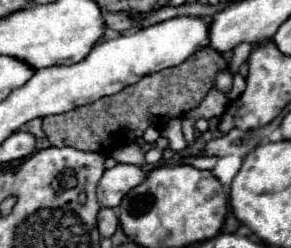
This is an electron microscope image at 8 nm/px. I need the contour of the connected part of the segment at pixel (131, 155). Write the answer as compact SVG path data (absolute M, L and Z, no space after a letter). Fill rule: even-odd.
M128 143L124 147L116 147L110 153L112 159L116 159L118 163L132 163L132 165L144 165L144 151L138 143Z

